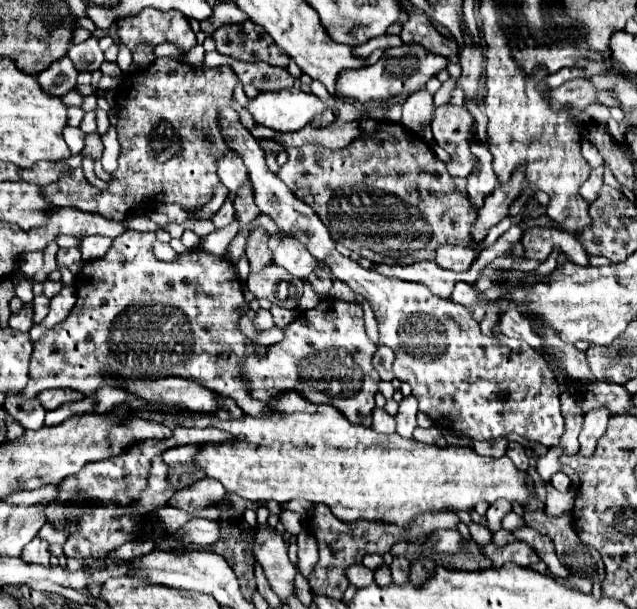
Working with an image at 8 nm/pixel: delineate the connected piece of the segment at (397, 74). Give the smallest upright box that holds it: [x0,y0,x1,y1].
[336,43,448,105]

